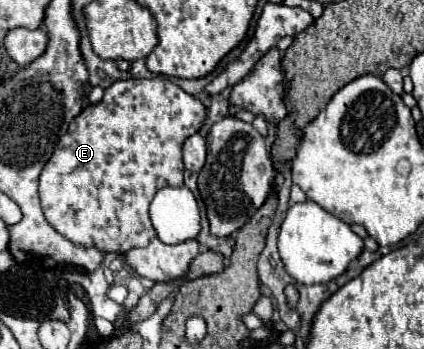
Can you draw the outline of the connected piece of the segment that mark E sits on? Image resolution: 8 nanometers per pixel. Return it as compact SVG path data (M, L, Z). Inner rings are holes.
M168 77L120 79L114 81L102 101L88 105L70 121L68 133L56 145L50 161L40 175L40 201L46 221L68 241L84 247L96 247L104 253L126 253L134 247L146 247L154 239L148 207L158 187L182 187L182 143L200 131L208 109L200 99L186 93Z

